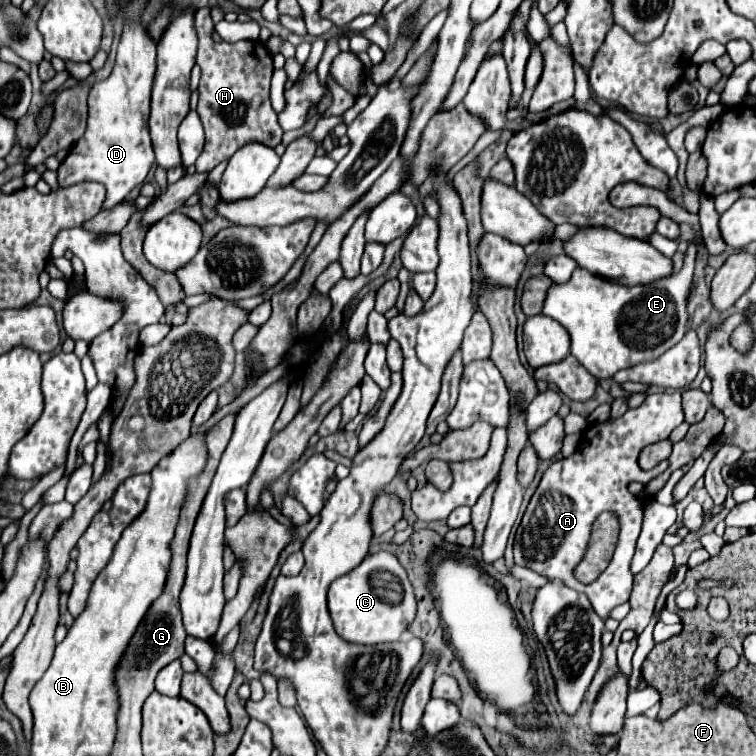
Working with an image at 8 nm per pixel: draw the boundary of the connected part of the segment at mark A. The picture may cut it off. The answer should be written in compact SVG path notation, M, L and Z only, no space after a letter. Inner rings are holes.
M648 393L646 401L636 407L636 409L628 409L622 417L618 419L608 419L604 423L588 423L586 431L582 431L578 449L564 459L552 461L550 467L544 471L540 485L536 489L536 493L532 495L528 509L522 517L522 523L516 531L516 539L514 539L514 563L520 567L528 567L532 571L536 571L538 575L544 575L546 579L562 579L568 587L582 591L588 595L594 611L606 619L608 613L616 607L628 601L630 591L632 591L632 573L630 573L630 561L636 549L636 541L640 535L640 525L642 525L642 505L632 497L632 493L628 491L628 483L630 481L642 481L648 483L650 479L654 479L656 475L664 473L668 469L668 461L662 461L658 467L650 469L650 471L642 471L638 465L638 455L646 445L652 445L656 441L662 441L666 437L670 437L670 433L684 421L684 413L682 413L682 403L680 403L680 393ZM602 511L614 511L618 515L620 523L620 532L616 553L608 565L608 569L592 583L592 585L582 585L580 581L574 579L574 567L582 561L582 555L588 549L588 539L590 539L590 527L594 523L594 519L602 513Z

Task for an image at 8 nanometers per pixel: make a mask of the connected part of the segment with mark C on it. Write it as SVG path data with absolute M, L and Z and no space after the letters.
M380 551L368 555L356 569L338 577L328 589L328 611L336 633L356 645L394 643L408 629L416 615L416 597L398 559Z

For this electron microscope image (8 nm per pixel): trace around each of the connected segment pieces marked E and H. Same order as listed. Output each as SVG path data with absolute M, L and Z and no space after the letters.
M690 241L688 251L684 255L684 267L682 271L656 279L654 283L646 285L618 285L612 281L606 281L602 277L592 275L586 269L576 269L574 275L566 283L554 283L544 299L544 309L548 317L556 319L568 333L570 333L570 353L596 377L596 379L608 379L614 377L620 369L634 367L640 361L650 361L666 353L670 347L674 347L686 333L688 323L688 289L694 275L694 261L696 261L696 245Z
M202 7L196 11L198 29L198 57L200 85L198 85L198 115L204 125L206 145L196 161L200 173L210 173L218 163L230 159L242 145L250 141L276 147L282 141L282 127L278 125L278 113L270 105L270 77L272 77L272 55L262 41L212 41L214 23L210 9Z

